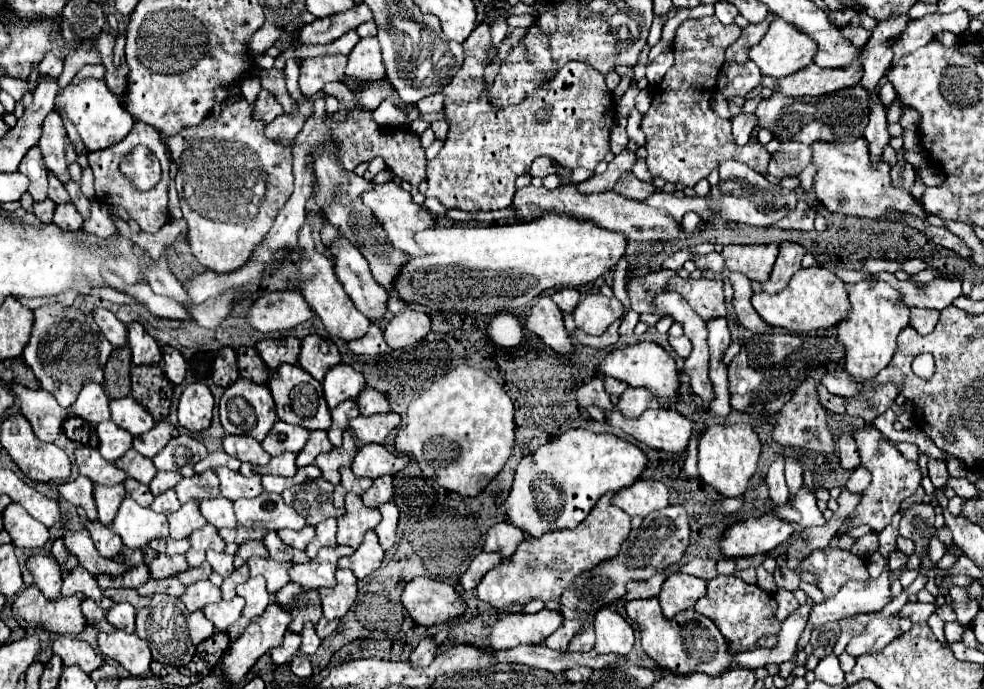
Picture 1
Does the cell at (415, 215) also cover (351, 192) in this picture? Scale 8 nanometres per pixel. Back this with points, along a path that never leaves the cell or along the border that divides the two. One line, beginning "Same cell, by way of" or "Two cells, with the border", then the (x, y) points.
Two cells, with the border (374, 185), (372, 190), (365, 192), (361, 196), (363, 204), (371, 209), (372, 215), (380, 223), (380, 227), (383, 227), (391, 244), (406, 254)

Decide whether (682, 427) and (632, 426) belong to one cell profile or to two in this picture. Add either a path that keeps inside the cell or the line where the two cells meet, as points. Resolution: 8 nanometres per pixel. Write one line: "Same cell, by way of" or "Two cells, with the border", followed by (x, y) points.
Same cell, by way of (656, 426)

